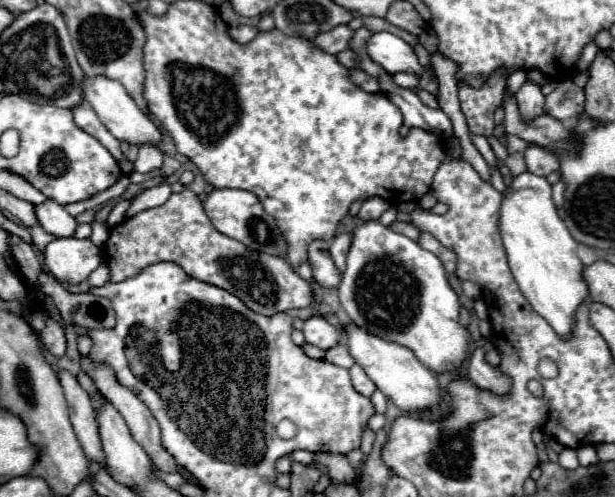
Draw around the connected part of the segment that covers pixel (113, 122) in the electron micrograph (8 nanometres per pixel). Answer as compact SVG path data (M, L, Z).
M96 76L96 78L86 78L84 80L84 100L94 108L94 112L100 116L102 124L120 140L120 142L128 142L128 144L136 144L136 146L144 146L144 144L152 144L152 146L160 146L162 142L162 132L160 128L150 120L150 116L140 110L136 106L136 102L132 100L132 96L128 96L128 92L124 90L124 86L116 80L108 80L104 76Z

